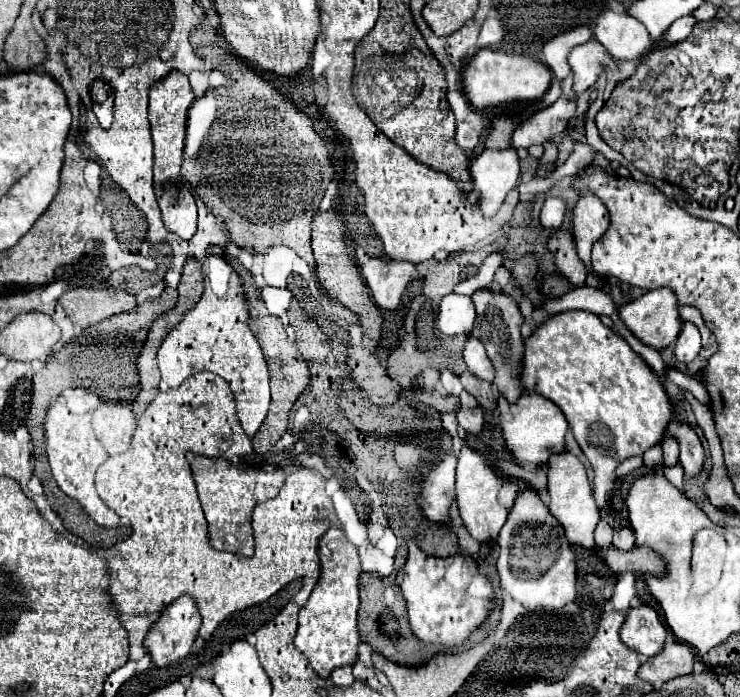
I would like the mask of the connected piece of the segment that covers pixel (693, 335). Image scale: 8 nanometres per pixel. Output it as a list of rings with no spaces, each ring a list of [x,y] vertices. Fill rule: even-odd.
[[[684,322],[680,336],[676,340],[676,348],[674,354],[678,358],[678,362],[682,364],[690,364],[700,352],[700,332],[692,322]]]

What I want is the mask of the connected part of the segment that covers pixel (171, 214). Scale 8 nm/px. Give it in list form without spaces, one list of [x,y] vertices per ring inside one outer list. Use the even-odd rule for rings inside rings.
[[[172,70],[166,78],[152,84],[149,91],[148,118],[152,124],[152,140],[154,140],[154,190],[158,198],[158,206],[162,210],[164,226],[180,236],[182,240],[190,240],[196,234],[196,200],[192,192],[182,190],[182,148],[184,148],[184,134],[186,134],[186,114],[190,104],[194,102],[194,92],[188,84],[188,76]]]

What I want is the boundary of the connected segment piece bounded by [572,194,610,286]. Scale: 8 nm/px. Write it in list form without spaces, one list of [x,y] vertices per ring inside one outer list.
[[[594,194],[580,196],[572,210],[572,232],[576,236],[578,256],[582,258],[582,262],[590,272],[586,278],[590,286],[600,284],[600,278],[590,270],[590,252],[594,242],[600,240],[600,236],[608,230],[608,226],[610,226],[610,214],[604,202]]]

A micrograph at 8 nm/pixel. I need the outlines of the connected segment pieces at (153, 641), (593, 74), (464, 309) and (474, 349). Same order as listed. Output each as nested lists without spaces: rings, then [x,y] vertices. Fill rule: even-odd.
[[[178,598],[160,614],[144,638],[144,648],[156,668],[166,668],[190,654],[198,636],[198,620],[192,598]]]
[[[594,38],[574,46],[568,54],[568,64],[574,74],[572,90],[576,96],[592,88],[602,72],[618,70],[618,60],[614,60],[614,56]]]
[[[450,292],[442,298],[438,310],[438,330],[442,334],[470,334],[470,326],[474,326],[476,310],[470,296],[462,296]]]
[[[468,336],[464,346],[464,362],[468,370],[472,370],[478,378],[492,382],[494,380],[494,364],[488,360],[486,350],[478,338]]]

